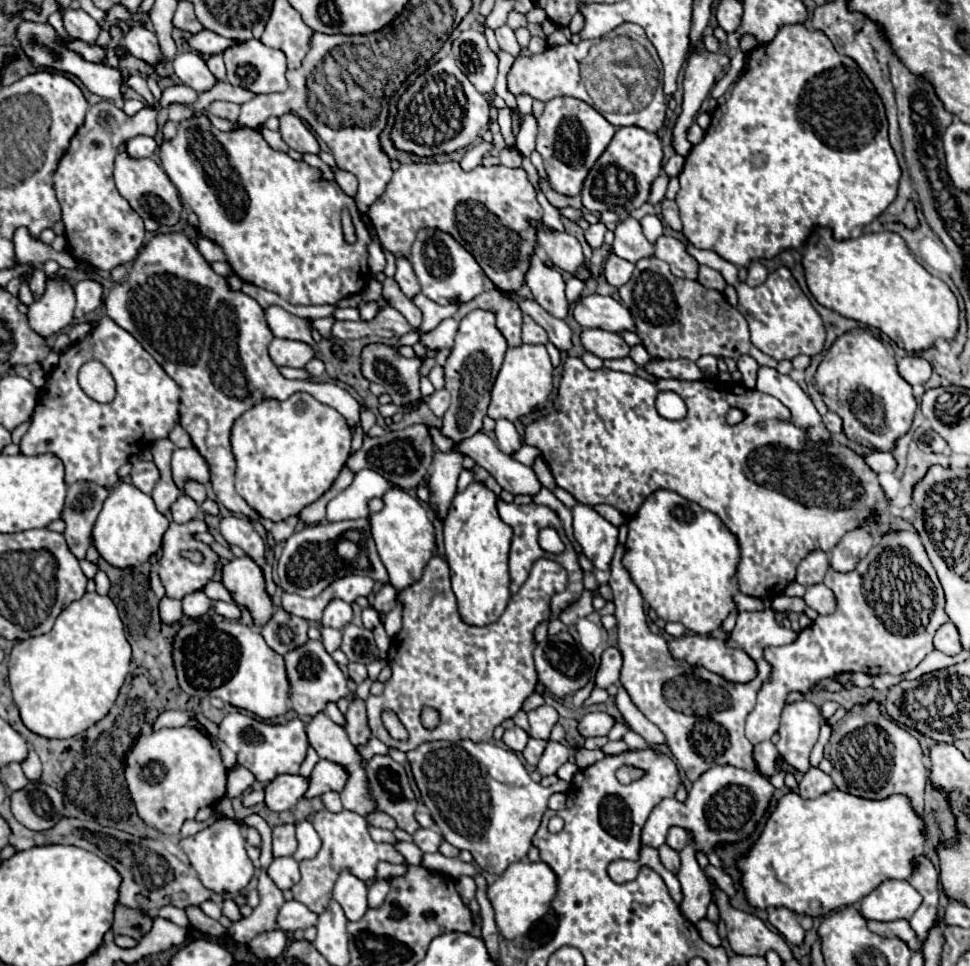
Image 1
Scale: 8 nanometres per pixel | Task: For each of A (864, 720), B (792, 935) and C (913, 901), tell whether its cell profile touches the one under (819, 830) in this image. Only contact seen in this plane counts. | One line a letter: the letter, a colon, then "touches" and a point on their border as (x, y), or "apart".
A: touches (882, 798)
B: touches (786, 908)
C: touches (880, 884)

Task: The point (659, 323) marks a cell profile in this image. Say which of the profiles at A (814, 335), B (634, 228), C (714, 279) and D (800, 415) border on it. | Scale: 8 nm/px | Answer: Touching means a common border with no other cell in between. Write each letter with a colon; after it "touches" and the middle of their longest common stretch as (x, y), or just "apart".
A: touches (750, 337)
B: touches (643, 258)
C: touches (709, 287)
D: touches (768, 366)

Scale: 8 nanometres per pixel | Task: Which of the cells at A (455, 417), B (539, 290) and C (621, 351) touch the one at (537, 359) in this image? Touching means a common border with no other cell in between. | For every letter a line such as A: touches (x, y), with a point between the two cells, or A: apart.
A: touches (494, 381)
B: apart
C: apart

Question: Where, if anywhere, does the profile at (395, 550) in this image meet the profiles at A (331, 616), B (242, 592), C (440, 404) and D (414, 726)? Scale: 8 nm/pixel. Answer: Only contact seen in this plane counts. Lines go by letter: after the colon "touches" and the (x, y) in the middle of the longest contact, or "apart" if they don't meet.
A: apart
B: apart
C: apart
D: touches (420, 577)

